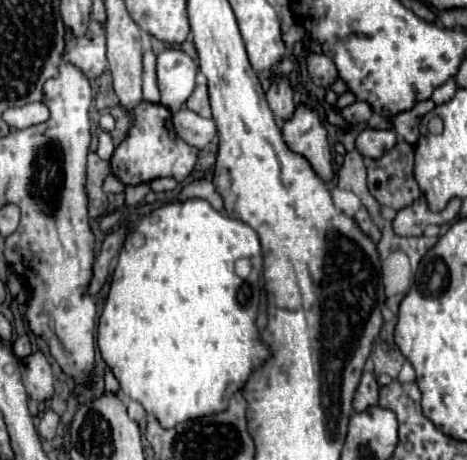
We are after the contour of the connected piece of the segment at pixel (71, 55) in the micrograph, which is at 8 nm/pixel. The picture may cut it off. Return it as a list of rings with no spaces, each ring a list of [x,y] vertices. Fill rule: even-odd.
[[[89,19],[87,33],[75,37],[71,29],[65,31],[65,53],[63,59],[79,67],[87,79],[97,79],[105,73],[105,35],[103,25],[95,19]]]

